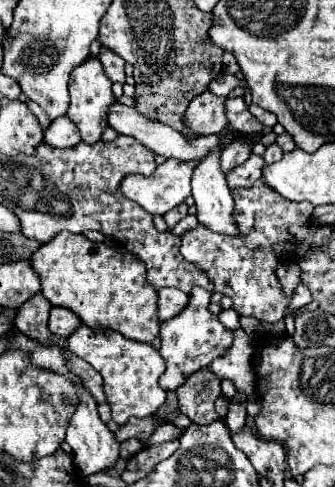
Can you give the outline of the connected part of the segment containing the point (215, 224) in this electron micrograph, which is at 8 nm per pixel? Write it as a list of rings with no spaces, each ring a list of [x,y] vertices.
[[[114,102],[114,106],[110,106],[110,126],[120,134],[128,134],[128,136],[136,138],[140,144],[150,148],[154,154],[162,154],[164,158],[176,158],[182,162],[198,160],[198,164],[194,168],[194,180],[192,180],[192,198],[198,208],[198,212],[196,212],[198,222],[218,234],[238,234],[238,228],[234,226],[234,220],[232,220],[232,210],[234,210],[232,192],[230,192],[226,178],[222,174],[222,168],[220,168],[222,146],[220,146],[218,136],[188,138],[188,136],[180,134],[178,130],[174,130],[172,126],[168,126],[164,122],[156,122],[156,120],[144,116],[142,112],[128,108],[120,102]]]

